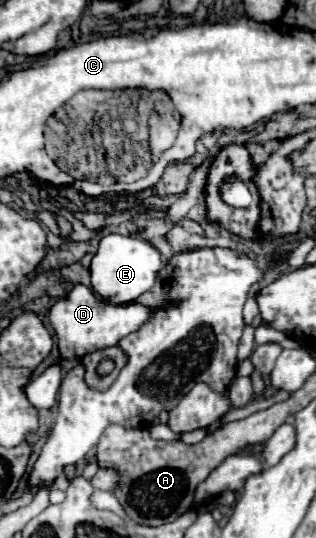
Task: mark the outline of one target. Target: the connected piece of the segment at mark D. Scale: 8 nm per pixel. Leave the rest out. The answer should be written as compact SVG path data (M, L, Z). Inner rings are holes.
M77 284L65 298L53 304L49 310L49 324L55 332L57 346L63 360L81 360L85 354L97 352L101 348L117 346L121 338L135 332L145 320L151 316L149 308L141 304L123 304L123 306L111 306L105 300L99 300L97 294L93 294L87 286Z

